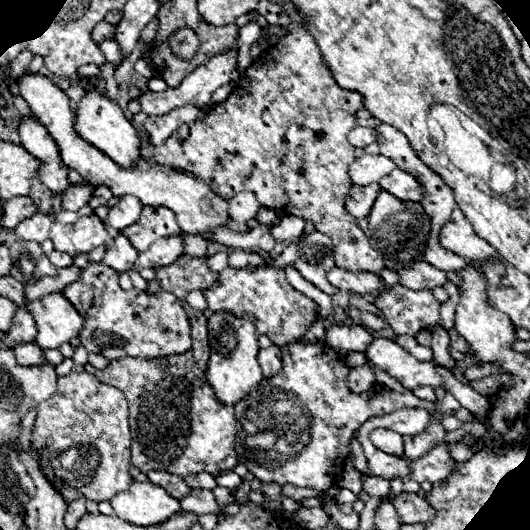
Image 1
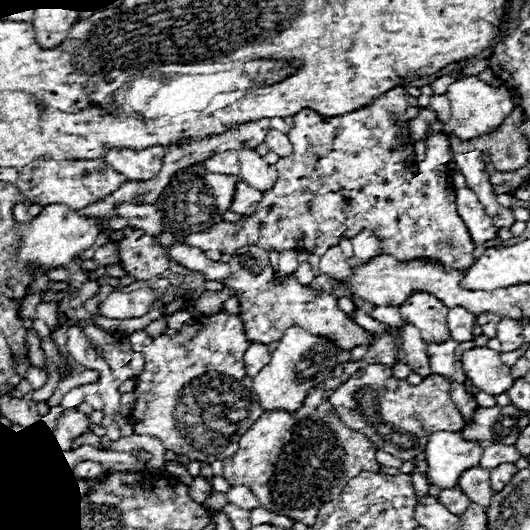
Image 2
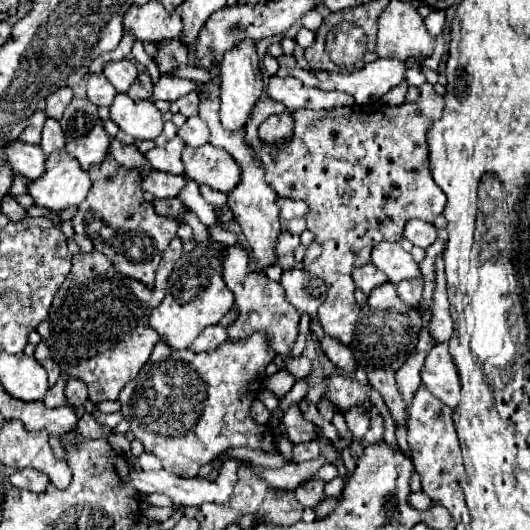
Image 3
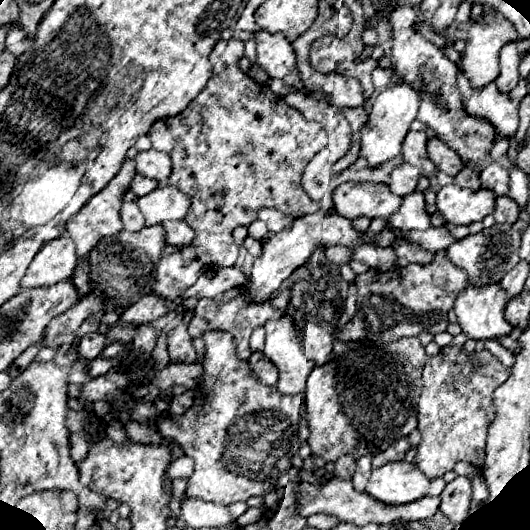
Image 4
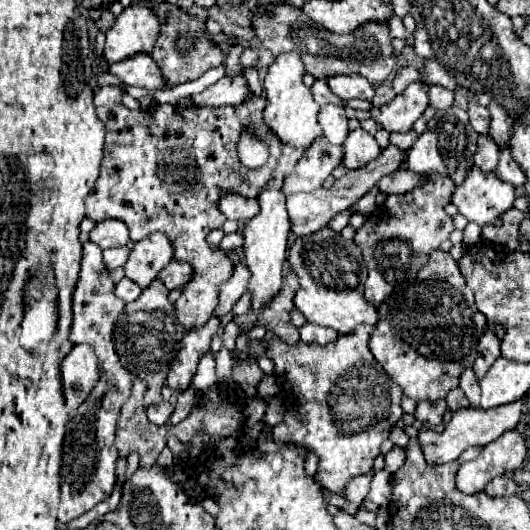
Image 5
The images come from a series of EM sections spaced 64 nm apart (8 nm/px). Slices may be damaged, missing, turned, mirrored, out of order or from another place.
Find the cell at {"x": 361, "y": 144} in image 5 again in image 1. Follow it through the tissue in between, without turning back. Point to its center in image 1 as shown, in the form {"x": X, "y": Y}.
{"x": 121, "y": 255}

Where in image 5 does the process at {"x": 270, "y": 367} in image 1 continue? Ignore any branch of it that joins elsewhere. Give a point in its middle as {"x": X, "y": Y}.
{"x": 318, "y": 335}

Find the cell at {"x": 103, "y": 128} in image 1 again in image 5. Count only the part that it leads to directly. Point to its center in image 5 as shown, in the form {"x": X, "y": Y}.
{"x": 291, "y": 114}

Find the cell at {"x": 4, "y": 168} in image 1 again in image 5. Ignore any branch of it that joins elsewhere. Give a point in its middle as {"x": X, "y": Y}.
{"x": 345, "y": 16}

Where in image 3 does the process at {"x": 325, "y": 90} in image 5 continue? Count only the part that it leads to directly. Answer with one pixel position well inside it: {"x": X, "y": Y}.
{"x": 188, "y": 106}

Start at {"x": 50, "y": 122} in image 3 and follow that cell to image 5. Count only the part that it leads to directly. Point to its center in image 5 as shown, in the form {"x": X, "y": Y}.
{"x": 488, "y": 152}

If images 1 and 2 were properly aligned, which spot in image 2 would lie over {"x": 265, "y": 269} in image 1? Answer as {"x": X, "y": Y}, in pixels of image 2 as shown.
{"x": 312, "y": 288}

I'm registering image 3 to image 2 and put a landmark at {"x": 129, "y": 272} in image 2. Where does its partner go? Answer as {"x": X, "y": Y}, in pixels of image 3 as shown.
{"x": 332, "y": 409}

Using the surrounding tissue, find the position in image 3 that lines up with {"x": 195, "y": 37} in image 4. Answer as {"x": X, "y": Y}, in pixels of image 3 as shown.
{"x": 461, "y": 106}

